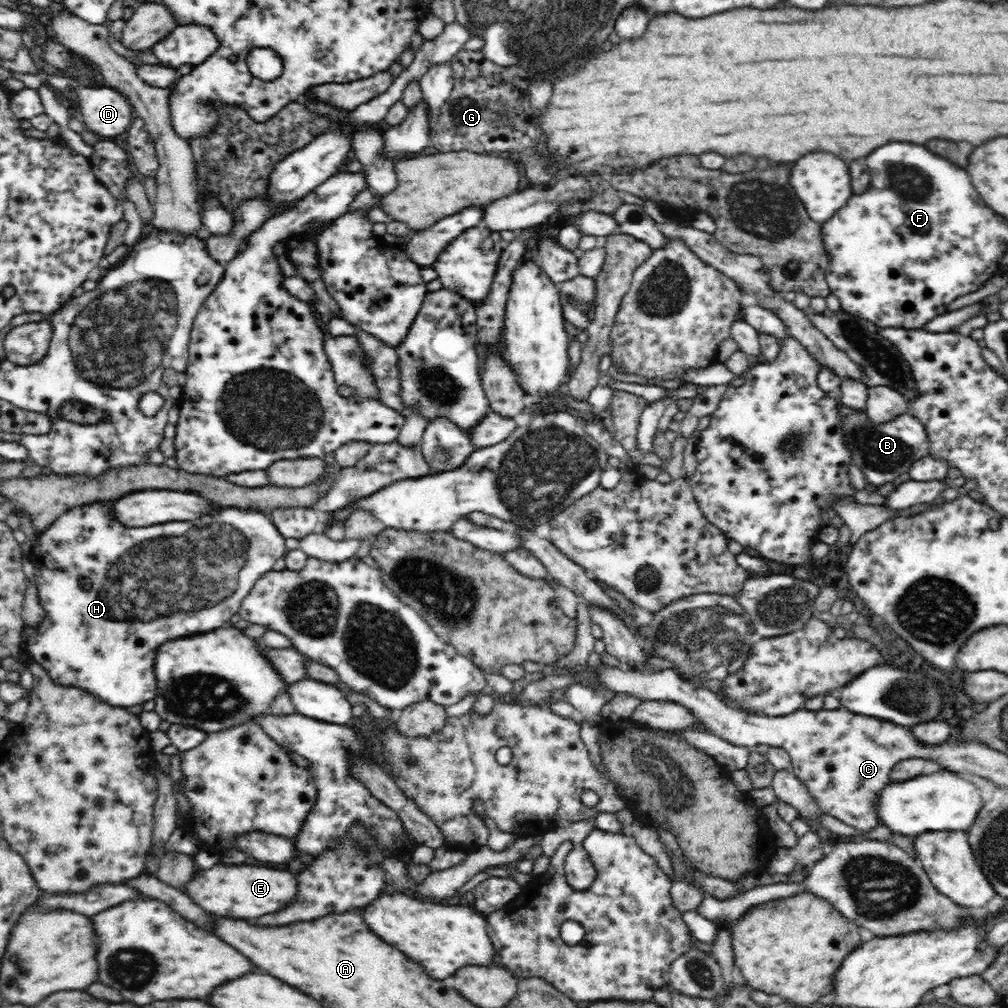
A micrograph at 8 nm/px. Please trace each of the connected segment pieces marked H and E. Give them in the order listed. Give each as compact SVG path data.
M112 500L88 503L88 506L79 506L62 514L56 522L41 534L27 551L28 566L35 570L34 583L36 594L44 612L43 621L36 627L22 628L22 649L32 660L40 664L56 684L65 687L76 687L88 691L92 696L114 707L127 709L136 704L144 704L148 700L155 700L157 693L157 680L154 674L154 656L158 647L166 640L180 638L184 634L198 634L209 630L216 630L219 626L228 624L230 618L239 612L241 602L252 590L255 582L262 578L266 572L273 571L273 566L278 558L282 558L288 549L285 539L274 527L274 522L269 514L254 509L238 507L216 508L210 518L200 518L200 522L166 522L148 527L125 527L117 522L109 513Z
M216 864L214 868L192 874L192 880L182 892L188 894L198 906L212 914L228 918L258 918L276 910L282 910L298 894L296 878L290 872L260 868L260 866L226 866Z

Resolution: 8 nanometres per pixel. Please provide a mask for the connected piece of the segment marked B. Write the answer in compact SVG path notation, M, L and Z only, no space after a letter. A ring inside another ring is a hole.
M847 409L840 416L844 441L850 451L852 465L860 468L864 473L864 481L872 489L893 482L904 472L909 472L909 467L913 462L928 455L928 435L922 423L916 417L912 417L910 412L896 416L888 422L872 422L867 418L865 409Z

